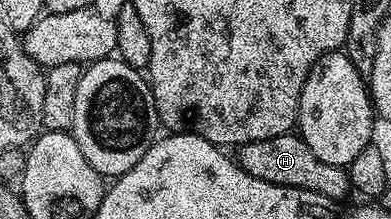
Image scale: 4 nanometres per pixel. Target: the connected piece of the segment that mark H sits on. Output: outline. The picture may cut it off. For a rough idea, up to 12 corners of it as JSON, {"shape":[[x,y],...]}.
{"shape":[[299,133],[239,147],[250,176],[344,200],[345,167],[326,164]]}

